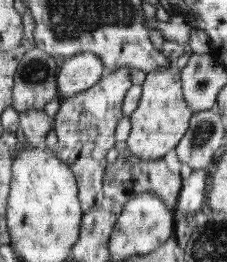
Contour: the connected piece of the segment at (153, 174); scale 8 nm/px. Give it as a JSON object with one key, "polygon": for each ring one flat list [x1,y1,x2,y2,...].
{"polygon":[[127,154,122,155,110,166,103,177,103,182,106,204,116,215,121,214,124,204,131,197,143,192,157,193,169,207,175,208,182,188,181,174,170,170,164,159,141,160]]}

